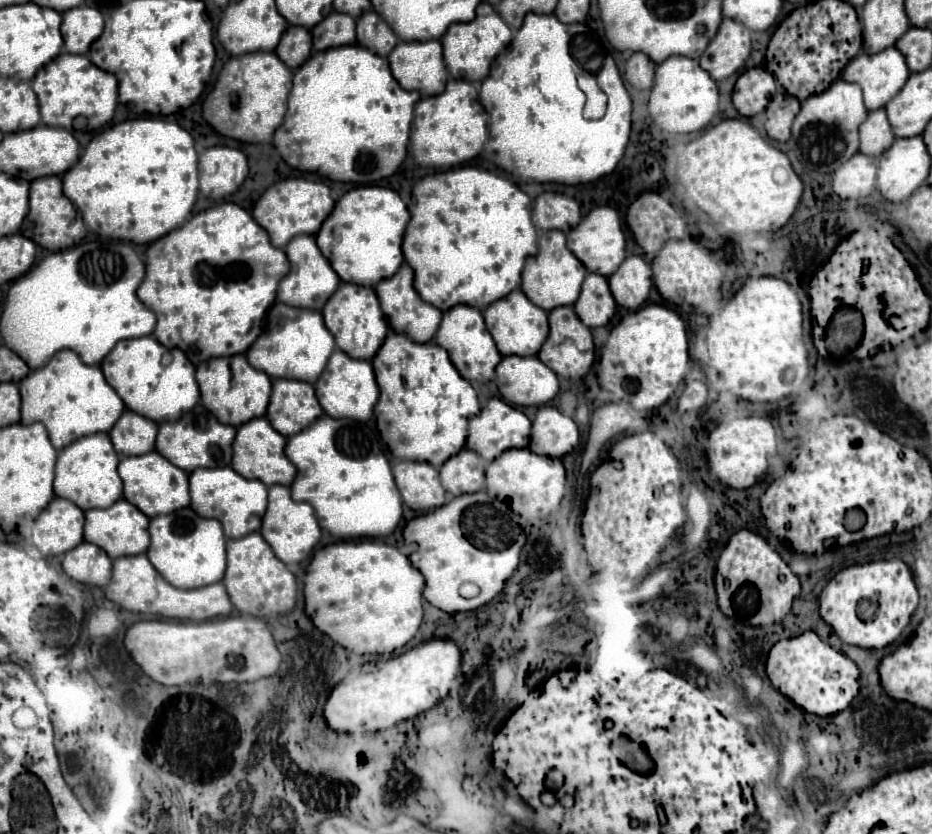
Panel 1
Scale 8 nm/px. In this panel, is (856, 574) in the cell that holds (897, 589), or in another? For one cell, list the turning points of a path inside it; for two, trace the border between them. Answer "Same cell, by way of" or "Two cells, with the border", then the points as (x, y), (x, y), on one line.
Same cell, by way of (863, 577)

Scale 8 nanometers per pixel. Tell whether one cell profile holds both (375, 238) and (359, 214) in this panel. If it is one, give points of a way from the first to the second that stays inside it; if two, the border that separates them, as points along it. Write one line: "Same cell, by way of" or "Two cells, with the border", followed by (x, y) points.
Same cell, by way of (372, 223)

